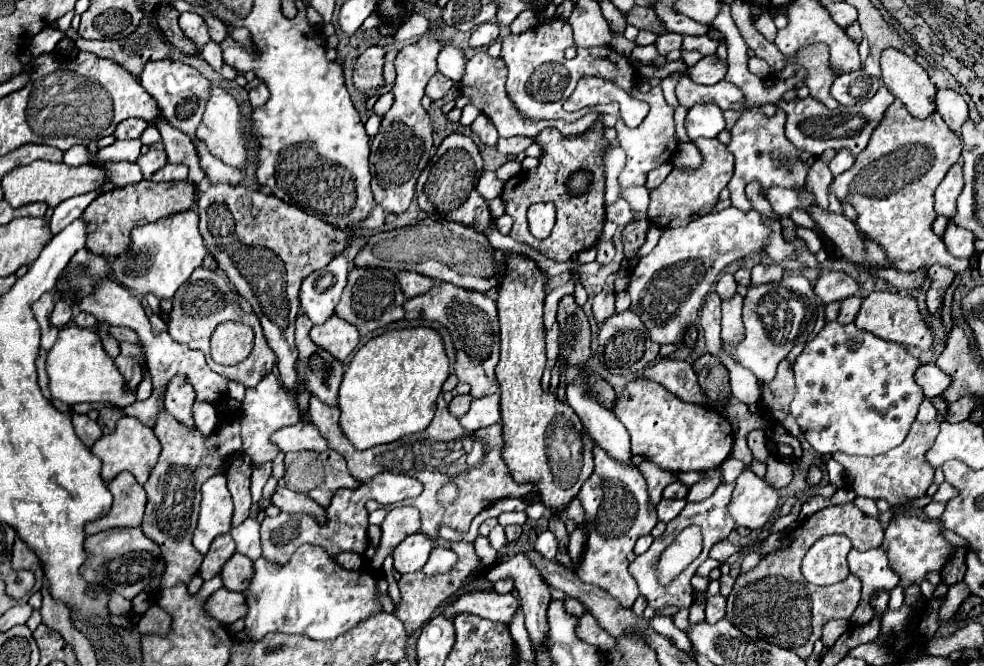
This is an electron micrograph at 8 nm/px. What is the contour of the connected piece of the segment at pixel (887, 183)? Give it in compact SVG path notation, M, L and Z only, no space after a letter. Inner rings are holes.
M896 99L872 131L868 147L856 155L856 163L834 177L830 193L834 193L840 203L846 201L856 209L858 229L886 249L898 271L910 273L924 265L940 263L962 273L968 269L968 261L950 255L944 241L932 231L936 219L934 189L958 161L960 151L960 137L936 111L926 119L916 119L904 109L904 103Z

